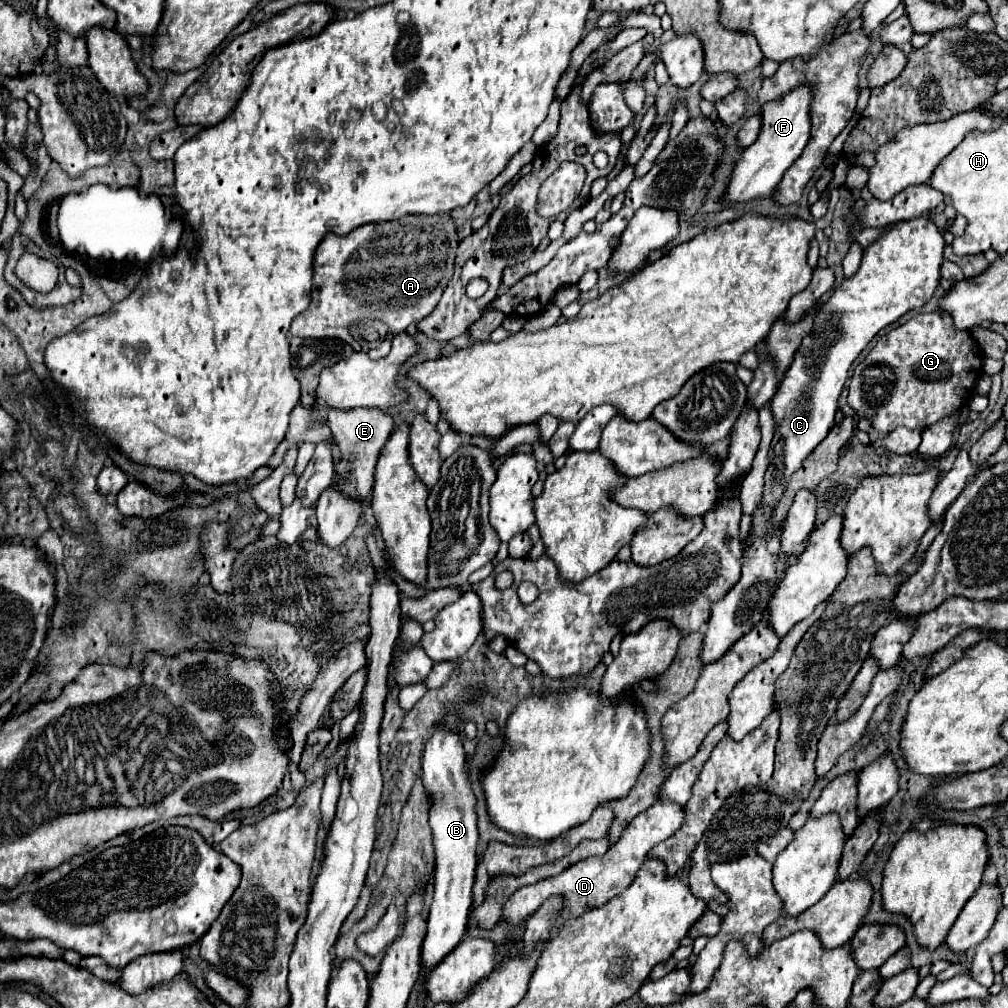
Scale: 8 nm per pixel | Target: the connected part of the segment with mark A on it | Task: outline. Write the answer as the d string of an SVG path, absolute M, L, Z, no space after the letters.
M449 213L439 215L405 215L389 223L369 223L361 225L347 235L327 233L315 253L315 277L311 305L299 313L291 323L291 333L295 337L307 339L343 339L355 343L357 329L365 321L383 321L391 335L403 333L411 323L421 321L427 313L435 309L453 275L453 261L457 253L459 237Z

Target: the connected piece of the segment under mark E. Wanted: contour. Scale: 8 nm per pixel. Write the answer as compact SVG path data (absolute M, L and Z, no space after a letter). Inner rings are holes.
M329 409L327 423L341 451L341 461L335 467L333 481L347 495L367 501L371 497L371 479L375 471L375 459L379 457L379 451L383 449L385 441L389 439L395 427L391 415L377 409Z

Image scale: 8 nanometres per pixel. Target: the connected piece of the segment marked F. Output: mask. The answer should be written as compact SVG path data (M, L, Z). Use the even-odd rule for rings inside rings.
M797 85L789 93L781 95L777 101L769 101L763 107L763 127L759 133L759 139L745 149L741 159L735 165L731 185L727 189L725 199L729 203L735 201L749 201L757 197L771 195L779 181L783 179L783 173L793 165L793 161L803 153L809 137L811 137L811 101L813 101L813 89L811 85Z

